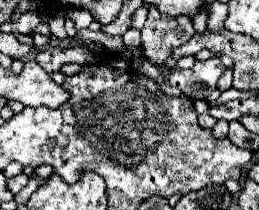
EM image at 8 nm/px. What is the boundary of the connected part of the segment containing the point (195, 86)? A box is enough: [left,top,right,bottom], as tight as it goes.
[157,58,223,100]

